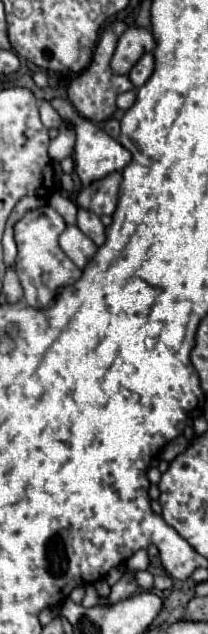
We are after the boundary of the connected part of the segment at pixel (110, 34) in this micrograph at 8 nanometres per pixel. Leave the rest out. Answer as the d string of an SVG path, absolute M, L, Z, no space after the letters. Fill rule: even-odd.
M114 21L112 25L108 25L100 37L100 43L94 51L94 57L92 57L92 63L88 65L86 71L82 71L72 83L70 83L70 89L68 89L68 95L70 95L70 101L72 105L76 107L76 111L82 115L82 117L90 117L90 121L96 121L96 123L102 123L106 121L108 117L114 115L116 111L116 97L120 93L126 93L126 91L132 91L134 85L132 81L126 77L126 75L114 75L110 71L110 57L116 49L116 43L120 39L120 35L126 31L126 23L124 21Z

